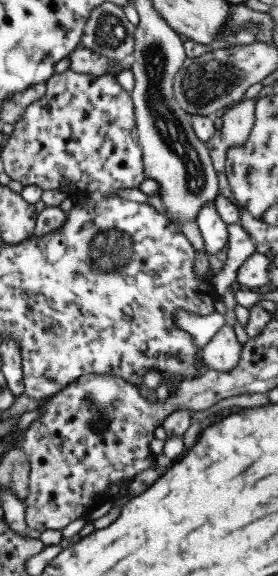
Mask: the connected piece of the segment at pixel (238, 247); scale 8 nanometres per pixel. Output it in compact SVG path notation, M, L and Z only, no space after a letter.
M239 224L227 225L227 233L226 259L221 271L212 276L213 289L220 296L235 281L237 270L244 260L256 252L255 244Z

